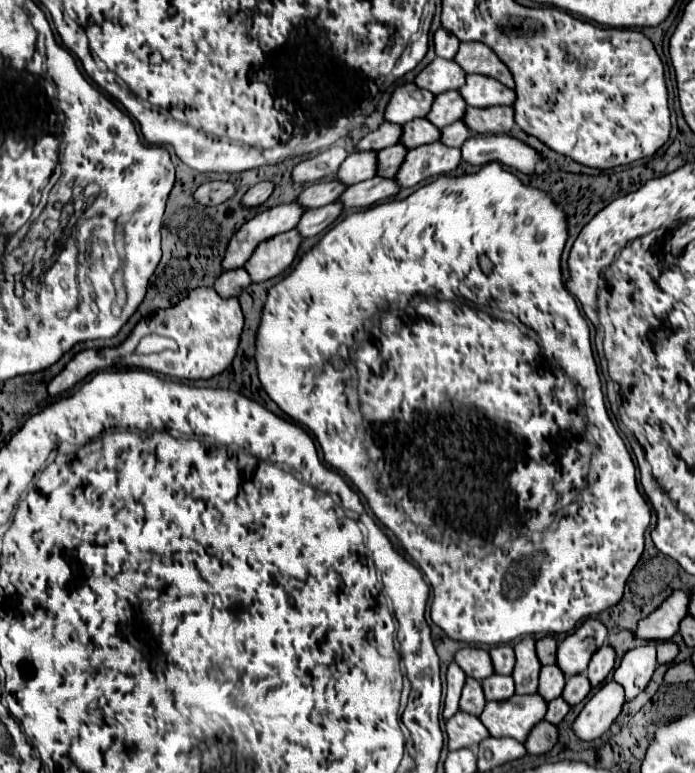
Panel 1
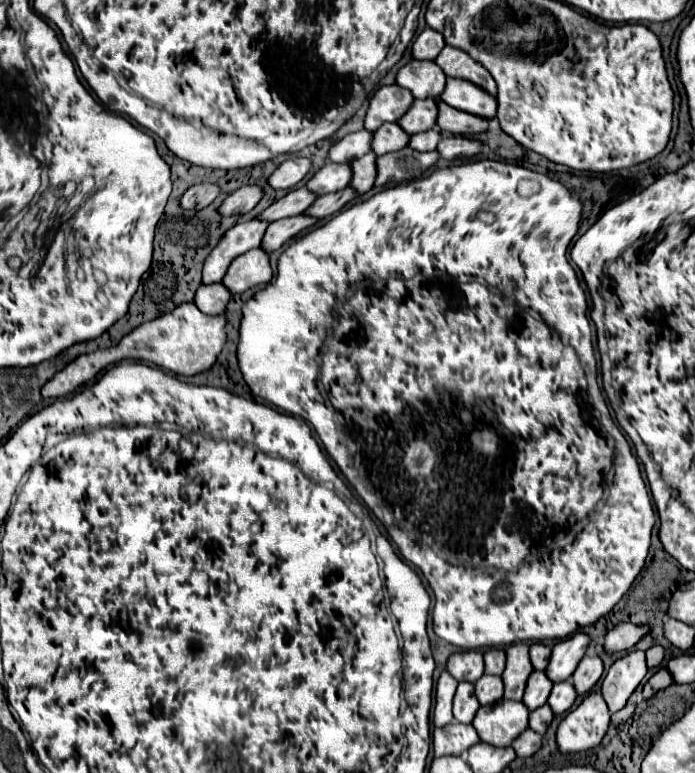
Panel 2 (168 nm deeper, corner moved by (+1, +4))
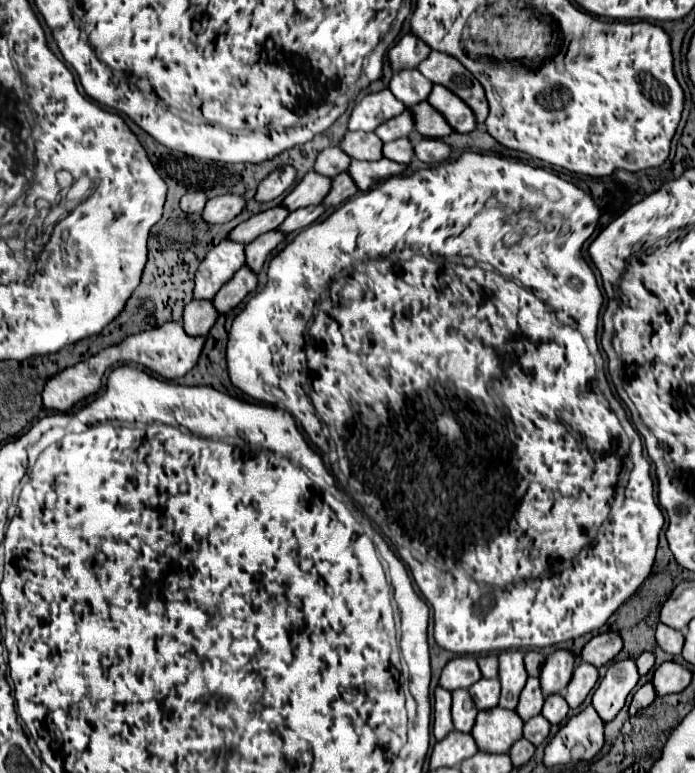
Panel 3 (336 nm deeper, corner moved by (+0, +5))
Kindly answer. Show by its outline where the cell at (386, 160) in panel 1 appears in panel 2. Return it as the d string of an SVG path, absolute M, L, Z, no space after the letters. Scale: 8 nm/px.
M368 153L360 159L354 159L350 165L352 165L352 171L354 171L354 177L350 181L350 185L360 191L360 193L366 193L372 189L374 181L376 181L376 153Z

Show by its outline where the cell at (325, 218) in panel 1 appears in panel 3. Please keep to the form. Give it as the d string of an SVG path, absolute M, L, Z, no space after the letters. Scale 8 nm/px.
M269 232L269 234L263 234L261 238L257 238L255 242L251 242L251 244L247 244L245 246L245 264L249 266L249 270L253 270L253 272L259 272L261 268L263 268L263 264L265 264L265 260L267 260L267 256L269 256L269 252L275 248L275 246L279 246L281 242L283 242L283 234L279 234L279 232Z

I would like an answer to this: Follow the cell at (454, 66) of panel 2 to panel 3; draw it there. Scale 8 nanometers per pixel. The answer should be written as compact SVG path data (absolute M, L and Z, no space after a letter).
M431 52L417 66L417 70L433 84L441 84L447 90L451 90L453 94L457 94L473 110L473 114L477 118L477 126L483 126L483 122L489 114L483 86L477 82L477 78L467 68L463 68L463 64L459 60L455 60L449 54L443 54L443 52Z

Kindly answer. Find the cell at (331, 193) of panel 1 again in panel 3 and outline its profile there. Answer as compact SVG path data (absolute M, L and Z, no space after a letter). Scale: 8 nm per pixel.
M275 206L275 208L269 208L265 212L259 212L255 216L251 216L249 220L241 222L239 226L235 226L227 238L233 240L233 242L239 242L239 244L249 244L253 242L255 238L259 238L261 234L269 232L269 230L275 230L285 218L287 218L287 210L283 206Z

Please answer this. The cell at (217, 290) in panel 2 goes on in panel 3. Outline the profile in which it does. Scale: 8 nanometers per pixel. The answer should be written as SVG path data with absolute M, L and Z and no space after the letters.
M193 300L185 306L183 312L183 330L191 336L207 336L211 326L217 320L217 310L211 300Z

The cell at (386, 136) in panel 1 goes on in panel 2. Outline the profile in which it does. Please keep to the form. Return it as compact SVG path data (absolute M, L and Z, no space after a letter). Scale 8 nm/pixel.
M362 129L362 131L350 133L344 139L340 139L338 143L334 143L328 153L328 159L334 163L344 163L344 161L350 163L352 159L366 155L370 149L372 149L372 131Z

